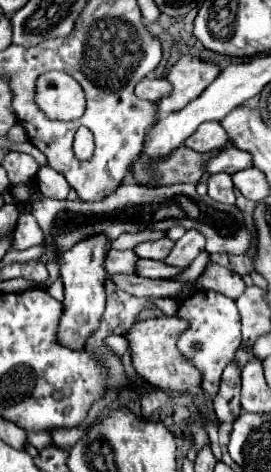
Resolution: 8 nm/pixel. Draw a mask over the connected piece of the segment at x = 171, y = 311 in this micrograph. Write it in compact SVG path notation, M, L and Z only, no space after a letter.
M148 299L154 307L158 307L164 315L176 315L178 301L176 299Z

